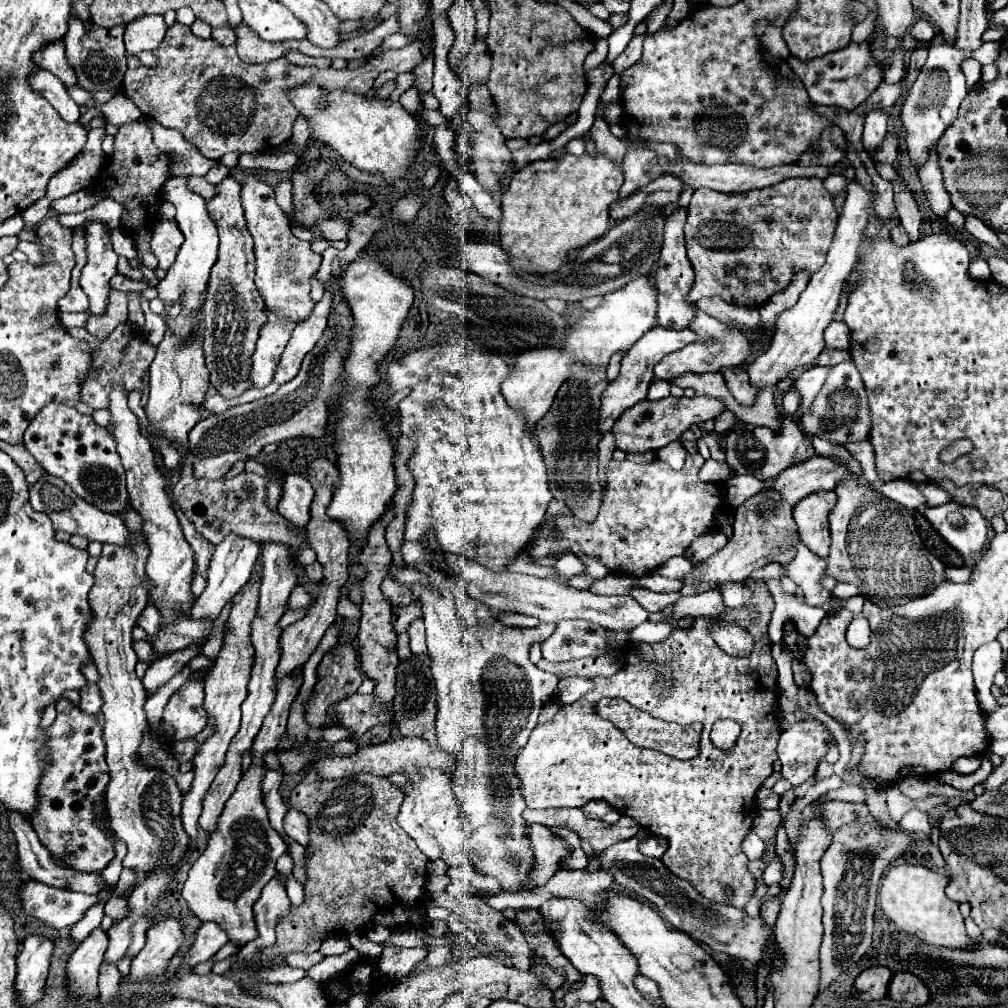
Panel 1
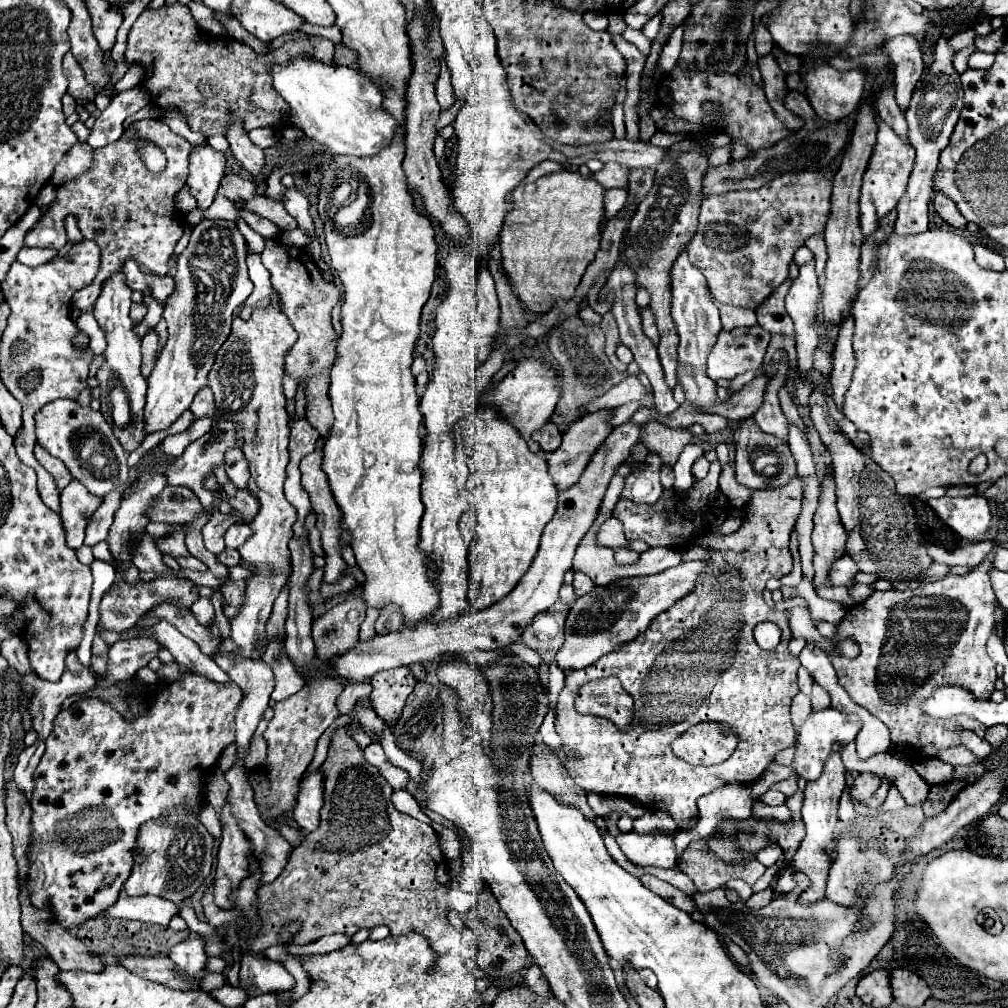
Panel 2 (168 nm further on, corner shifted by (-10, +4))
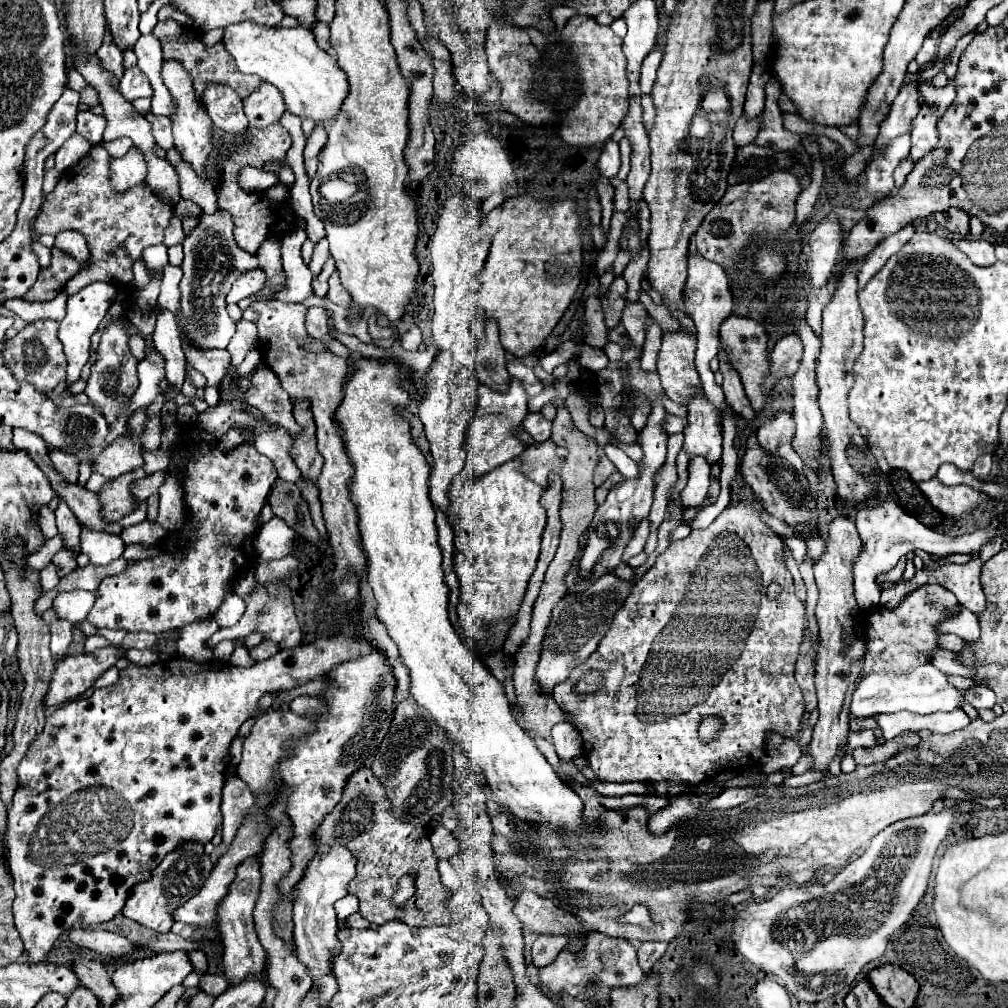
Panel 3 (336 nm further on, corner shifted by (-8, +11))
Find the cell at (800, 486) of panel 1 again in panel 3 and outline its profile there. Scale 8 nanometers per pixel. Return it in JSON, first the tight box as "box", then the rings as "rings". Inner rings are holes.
{"box":[554,498,804,786],"rings":[[[754,498],[752,502],[738,500],[736,504],[728,504],[724,508],[724,512],[708,528],[692,530],[688,538],[672,542],[668,546],[668,550],[658,556],[656,564],[636,582],[634,596],[630,596],[630,600],[626,600],[622,612],[618,612],[618,616],[614,616],[614,622],[610,624],[610,630],[602,638],[602,644],[598,646],[598,650],[584,664],[576,666],[574,672],[570,672],[568,680],[558,682],[554,686],[554,700],[560,706],[560,710],[564,710],[570,716],[572,726],[582,734],[588,764],[590,764],[592,772],[598,776],[598,780],[602,780],[602,782],[660,782],[660,780],[678,778],[678,780],[682,780],[682,784],[694,786],[706,778],[712,778],[714,774],[718,774],[722,770],[728,770],[728,768],[756,766],[760,762],[760,758],[764,756],[764,738],[772,732],[782,734],[784,738],[796,736],[798,726],[800,726],[800,716],[804,712],[802,690],[794,678],[794,664],[798,658],[798,646],[804,638],[804,606],[794,596],[794,580],[792,580],[792,574],[788,572],[786,562],[784,562],[786,544],[770,526],[766,526],[766,522],[762,520],[764,512],[766,512],[766,508],[758,498]],[[770,582],[782,584],[782,592],[778,598],[768,602],[768,598],[764,598],[764,596],[766,596],[766,588]],[[590,668],[604,670],[606,680],[604,680],[602,690],[596,694],[590,694],[590,696],[574,694],[574,684],[576,684],[578,676]],[[704,714],[718,714],[726,720],[724,732],[718,736],[718,740],[714,740],[710,744],[702,744],[696,738],[696,722]]]}

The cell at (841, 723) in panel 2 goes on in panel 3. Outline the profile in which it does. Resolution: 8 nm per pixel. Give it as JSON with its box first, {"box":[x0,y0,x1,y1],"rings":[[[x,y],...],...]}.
{"box":[850,664,996,718],"rings":[[[932,664],[920,666],[914,672],[872,672],[866,674],[866,678],[860,680],[860,684],[854,690],[854,698],[850,704],[850,714],[854,718],[870,718],[876,714],[890,714],[900,710],[910,710],[916,714],[934,714],[934,712],[952,712],[962,708],[964,704],[974,706],[976,710],[992,710],[996,706],[996,696],[990,688],[974,684],[968,690],[958,690],[952,686],[940,670],[936,670]]]}

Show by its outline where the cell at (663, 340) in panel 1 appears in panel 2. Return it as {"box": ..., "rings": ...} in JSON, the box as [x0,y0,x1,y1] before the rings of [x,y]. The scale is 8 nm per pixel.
{"box":[544,411,612,491],"rings":[[[598,411],[598,413],[588,413],[588,415],[584,415],[582,421],[574,421],[574,423],[570,425],[570,429],[564,431],[562,445],[560,445],[556,451],[544,453],[546,463],[548,463],[548,473],[550,473],[552,481],[556,483],[556,487],[558,487],[560,491],[572,487],[572,485],[580,479],[580,475],[582,475],[582,471],[586,469],[588,461],[592,459],[594,451],[596,451],[596,449],[604,443],[604,439],[610,435],[612,427],[606,423],[608,415],[610,415],[610,411]]]}

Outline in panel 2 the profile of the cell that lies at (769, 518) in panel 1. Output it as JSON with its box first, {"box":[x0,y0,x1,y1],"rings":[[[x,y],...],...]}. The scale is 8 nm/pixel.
{"box":[556,561,704,671],"rings":[[[704,561],[680,563],[678,567],[666,569],[656,575],[618,579],[612,585],[596,587],[592,593],[578,597],[566,617],[564,645],[556,653],[556,665],[562,671],[584,669],[602,655],[614,651],[618,645],[632,641],[638,633],[646,631],[648,623],[658,613],[666,611],[676,603],[676,599],[694,589],[696,579],[704,571],[704,565]]]}

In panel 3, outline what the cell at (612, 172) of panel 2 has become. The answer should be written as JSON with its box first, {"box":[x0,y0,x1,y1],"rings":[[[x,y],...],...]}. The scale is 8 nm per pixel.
{"box":[610,178,630,212],"rings":[[[612,178],[610,182],[612,182],[614,190],[616,190],[616,194],[614,194],[614,210],[616,210],[616,212],[626,212],[626,210],[630,208],[630,204],[628,204],[628,192],[626,192],[624,180]]]}

